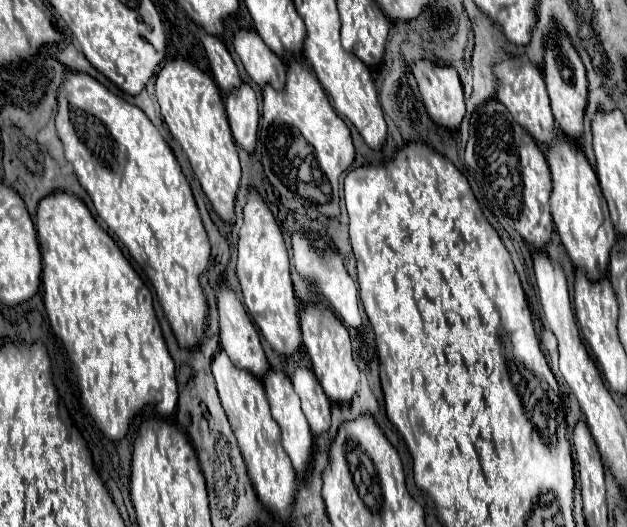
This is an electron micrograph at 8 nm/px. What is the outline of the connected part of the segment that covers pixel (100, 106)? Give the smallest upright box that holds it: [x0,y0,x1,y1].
[55,72,209,346]

